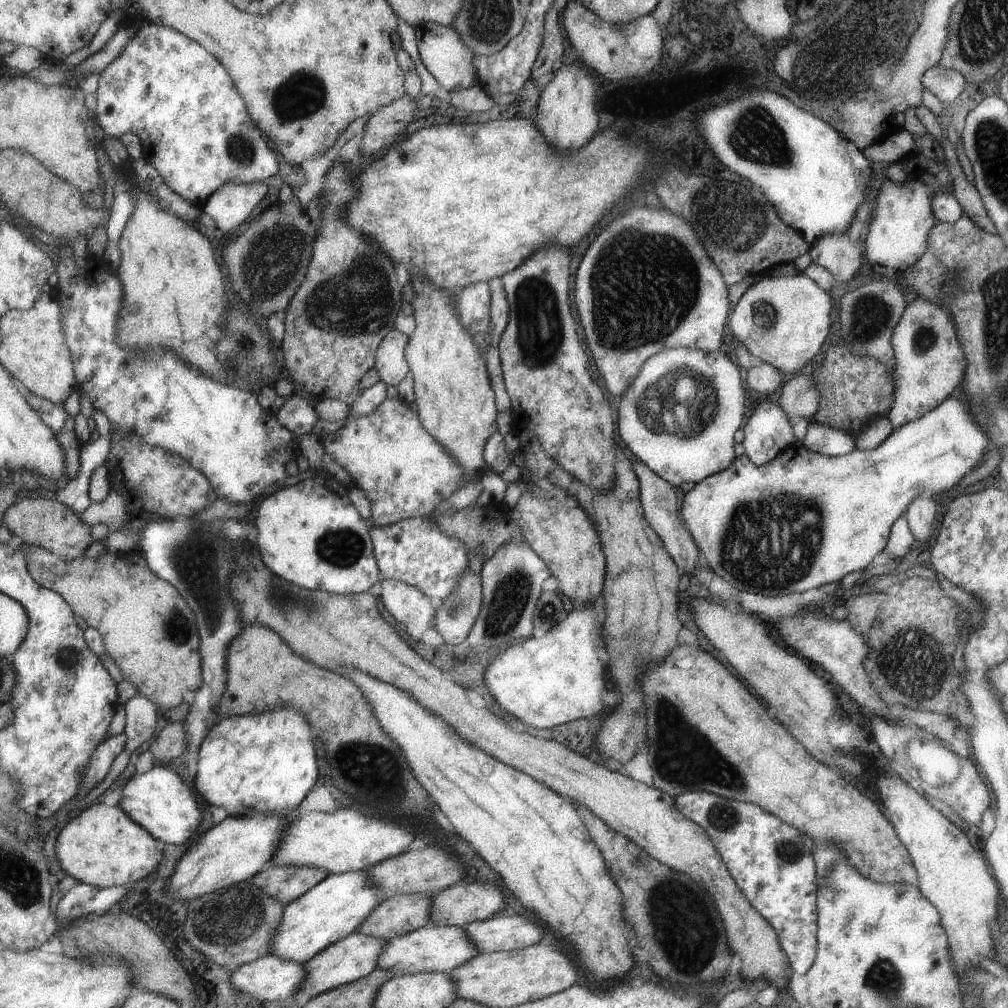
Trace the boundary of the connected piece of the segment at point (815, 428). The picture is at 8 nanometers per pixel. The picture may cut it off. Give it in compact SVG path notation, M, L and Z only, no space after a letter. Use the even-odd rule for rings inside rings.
M808 424L801 442L808 450L827 457L845 455L854 450L854 439L843 430L833 430L823 424Z

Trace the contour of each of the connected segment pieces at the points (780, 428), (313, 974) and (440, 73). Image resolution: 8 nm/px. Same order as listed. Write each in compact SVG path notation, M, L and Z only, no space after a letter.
M771 399L757 404L743 432L745 458L755 466L771 462L788 448L787 444L793 444L793 432L786 412Z
M355 932L335 942L335 944L331 944L331 946L319 952L317 956L311 958L310 962L305 964L307 966L307 982L303 982L303 990L299 990L297 996L307 998L307 1002L309 1002L323 994L323 992L328 992L339 986L356 982L369 976L371 972L377 970L379 958L381 958L383 948L387 944L389 944L389 940L383 940L383 938L376 938L361 932Z
M423 22L415 30L420 59L443 89L454 92L478 85L478 75L475 74L474 66L476 54L463 42L453 27L441 26L435 22Z

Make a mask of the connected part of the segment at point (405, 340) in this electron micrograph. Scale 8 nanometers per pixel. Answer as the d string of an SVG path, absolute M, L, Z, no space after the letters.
M394 329L383 341L378 349L376 369L380 373L381 381L387 385L399 387L410 374L410 363L407 362L406 349L410 345L410 336Z

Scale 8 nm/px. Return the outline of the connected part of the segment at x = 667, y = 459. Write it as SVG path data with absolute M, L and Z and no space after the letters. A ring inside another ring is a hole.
M668 348L667 350L661 350L661 352L656 353L653 357L647 358L645 364L642 366L642 369L639 370L638 377L635 378L633 384L630 388L626 390L619 398L619 438L623 441L625 446L633 453L633 456L637 461L641 462L647 469L651 470L653 474L657 474L659 478L669 482L671 486L679 487L680 484L692 482L697 484L703 480L703 478L710 477L711 474L717 474L721 470L727 469L727 466L730 466L731 460L733 460L733 432L741 426L743 422L743 400L745 400L745 392L743 392L743 386L741 386L741 376L739 376L739 370L737 366L727 358L727 356L721 351L715 352L702 352L701 350L695 350L693 348ZM643 422L649 422L652 426L652 430L659 430L659 432L651 432L647 430Z

